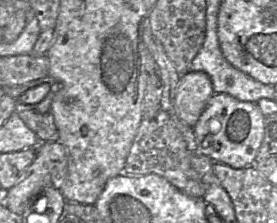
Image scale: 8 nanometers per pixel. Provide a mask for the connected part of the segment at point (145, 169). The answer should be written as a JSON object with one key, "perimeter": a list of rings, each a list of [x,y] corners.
{"perimeter":[[[163,109],[153,118],[142,119],[127,157],[124,173],[130,176],[157,174],[190,197],[202,198],[206,191],[200,175],[191,166],[190,153],[182,133],[171,115]]]}

